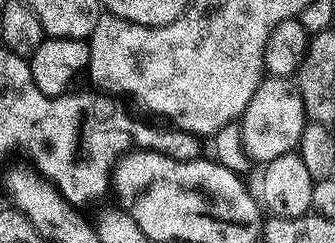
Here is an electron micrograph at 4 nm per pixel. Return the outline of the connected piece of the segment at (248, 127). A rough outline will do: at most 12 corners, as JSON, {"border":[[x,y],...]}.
{"border":[[268,75],[241,117],[255,162],[298,149],[298,87]]}

